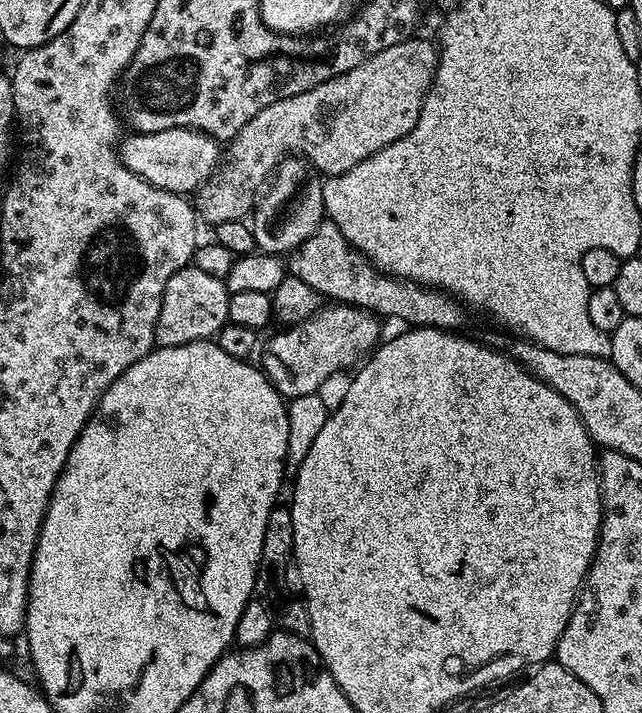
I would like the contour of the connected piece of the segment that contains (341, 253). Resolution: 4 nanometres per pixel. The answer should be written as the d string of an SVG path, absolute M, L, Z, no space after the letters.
M327 218L318 226L318 230L314 230L314 234L310 234L310 238L306 238L306 242L302 242L302 246L290 253L286 268L295 279L306 282L313 293L321 297L329 296L329 301L350 304L353 308L367 308L380 318L397 316L398 319L405 320L405 325L408 326L456 330L464 320L464 312L466 313L461 301L438 288L415 284L412 280L402 280L381 272Z

